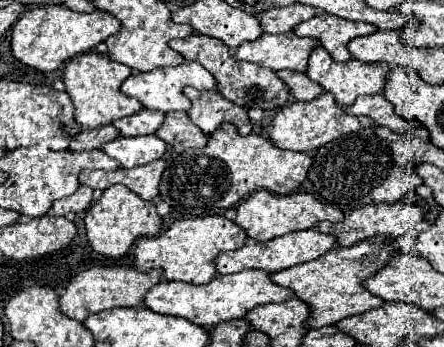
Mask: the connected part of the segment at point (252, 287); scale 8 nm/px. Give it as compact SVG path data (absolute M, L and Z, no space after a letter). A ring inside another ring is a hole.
M255 269L255 271L233 273L233 275L217 275L207 285L189 285L183 281L179 283L177 281L159 281L153 289L149 289L149 293L143 299L143 305L147 305L147 309L151 309L153 313L185 317L193 321L195 325L211 327L221 321L239 319L257 305L271 303L271 301L285 301L289 297L291 297L289 289L273 285L269 273ZM273 297L283 297L283 299L273 299Z

